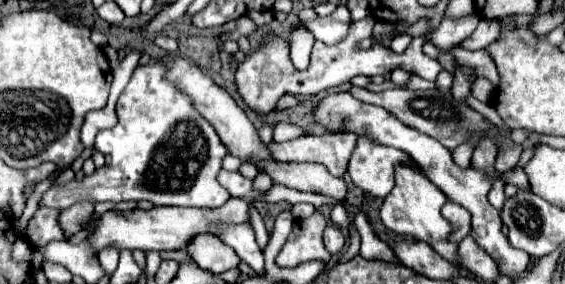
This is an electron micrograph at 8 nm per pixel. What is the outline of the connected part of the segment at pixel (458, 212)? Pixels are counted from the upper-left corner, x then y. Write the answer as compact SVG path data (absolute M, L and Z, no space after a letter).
M447 202L443 206L443 216L453 226L449 242L461 242L471 232L471 214L463 206L459 206L455 202Z

